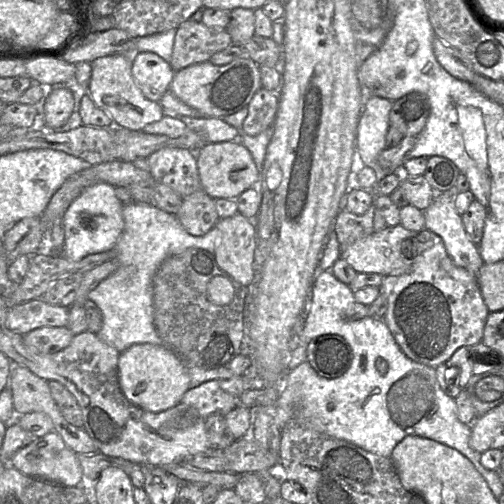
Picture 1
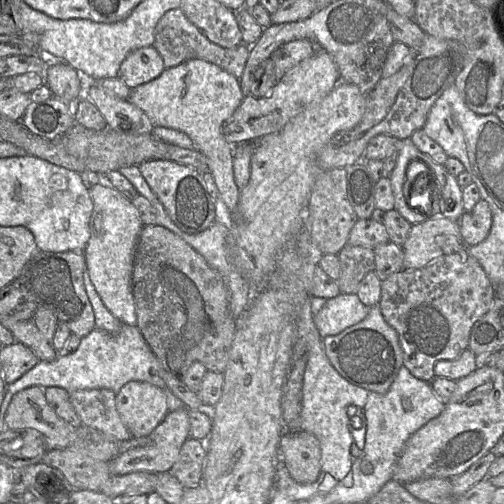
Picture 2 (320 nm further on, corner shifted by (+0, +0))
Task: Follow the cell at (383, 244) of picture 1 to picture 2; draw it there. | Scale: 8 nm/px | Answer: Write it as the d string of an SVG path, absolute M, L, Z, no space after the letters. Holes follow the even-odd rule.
M443 217L412 225L402 246L403 269L422 268L431 261L446 255L436 243L436 238L440 235L454 236L463 243L458 222Z

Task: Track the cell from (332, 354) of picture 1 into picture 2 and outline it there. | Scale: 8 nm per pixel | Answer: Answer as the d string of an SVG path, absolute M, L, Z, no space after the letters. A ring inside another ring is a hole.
M378 305L369 307L368 315L358 324L337 335L323 339L325 353L335 370L348 382L379 394L385 394L403 366L403 352L397 332L385 321Z

